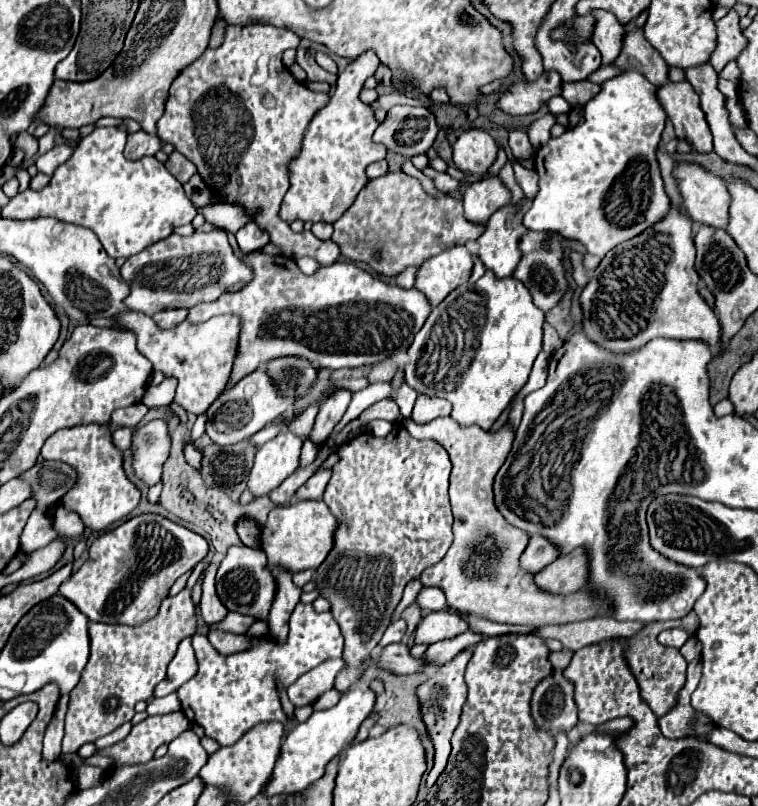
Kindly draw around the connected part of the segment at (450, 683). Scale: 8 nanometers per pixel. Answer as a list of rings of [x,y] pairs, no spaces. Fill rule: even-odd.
[[[472,648],[458,652],[450,662],[442,664],[432,678],[428,678],[426,682],[422,682],[416,688],[416,696],[418,696],[418,702],[420,702],[420,716],[422,716],[422,722],[428,730],[428,736],[434,744],[434,768],[430,770],[430,774],[426,778],[426,788],[430,788],[438,780],[442,770],[446,768],[446,762],[448,762],[448,756],[450,756],[450,738],[452,738],[452,734],[454,734],[454,730],[460,722],[462,708],[466,704],[468,688],[466,688],[466,682],[464,682],[464,670],[466,670],[466,664],[468,664],[470,658],[472,658]]]

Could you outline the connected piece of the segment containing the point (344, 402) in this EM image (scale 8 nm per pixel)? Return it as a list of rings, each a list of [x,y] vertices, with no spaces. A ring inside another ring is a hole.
[[[338,388],[334,394],[330,394],[328,398],[322,400],[320,412],[316,416],[316,428],[314,428],[312,436],[310,436],[314,444],[322,444],[328,438],[332,428],[344,416],[350,400],[352,400],[352,392],[346,390],[346,388]]]

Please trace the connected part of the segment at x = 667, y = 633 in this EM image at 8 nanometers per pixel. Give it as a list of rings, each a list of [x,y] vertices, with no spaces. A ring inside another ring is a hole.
[[[672,628],[672,630],[662,630],[658,634],[658,642],[664,646],[672,646],[672,648],[682,648],[682,644],[688,640],[688,632],[684,632],[682,628]]]

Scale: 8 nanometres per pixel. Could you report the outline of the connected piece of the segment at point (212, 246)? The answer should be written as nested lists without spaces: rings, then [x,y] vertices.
[[[198,230],[192,236],[172,234],[150,244],[136,256],[130,256],[122,264],[120,274],[130,284],[124,306],[146,316],[154,316],[168,308],[192,308],[200,302],[212,302],[222,292],[234,292],[250,280],[248,266],[234,254],[224,230]]]

